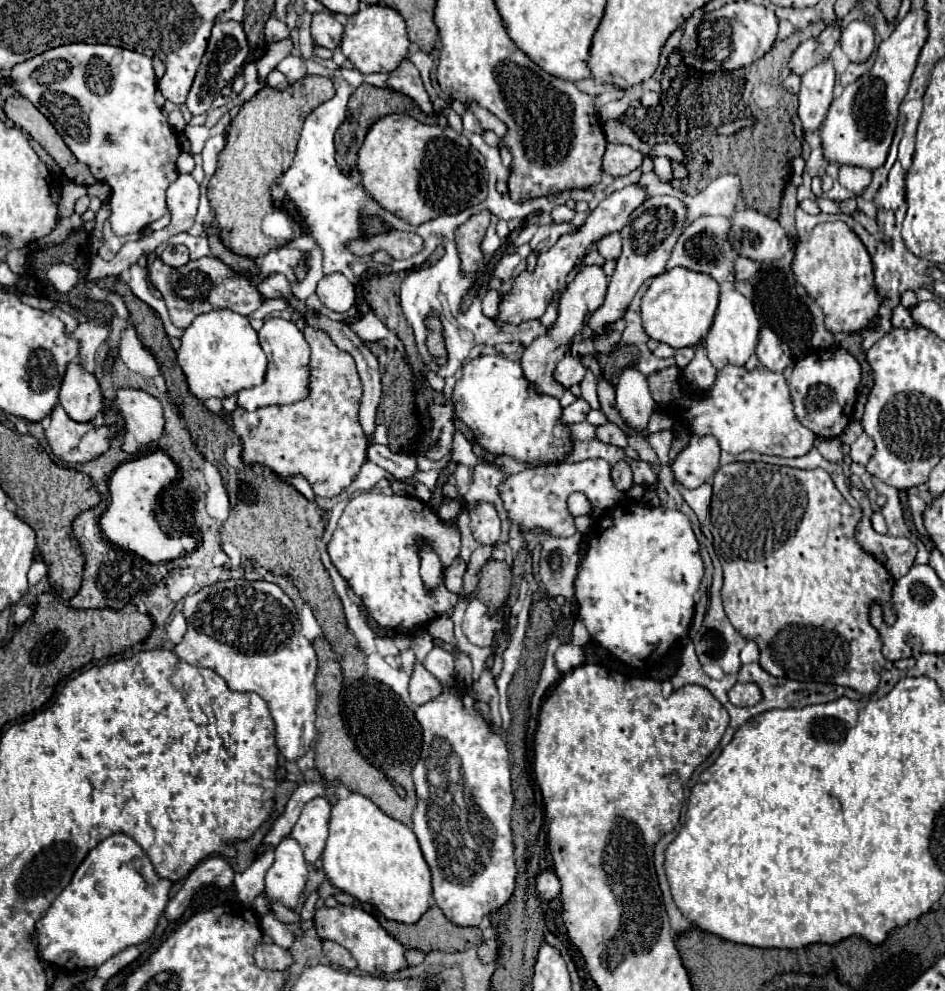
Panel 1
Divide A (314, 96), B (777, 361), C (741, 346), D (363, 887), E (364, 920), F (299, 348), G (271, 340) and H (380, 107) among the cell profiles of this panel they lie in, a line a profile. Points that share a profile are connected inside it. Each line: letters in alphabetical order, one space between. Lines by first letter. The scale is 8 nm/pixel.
A
B
C
D
E
F G
H

